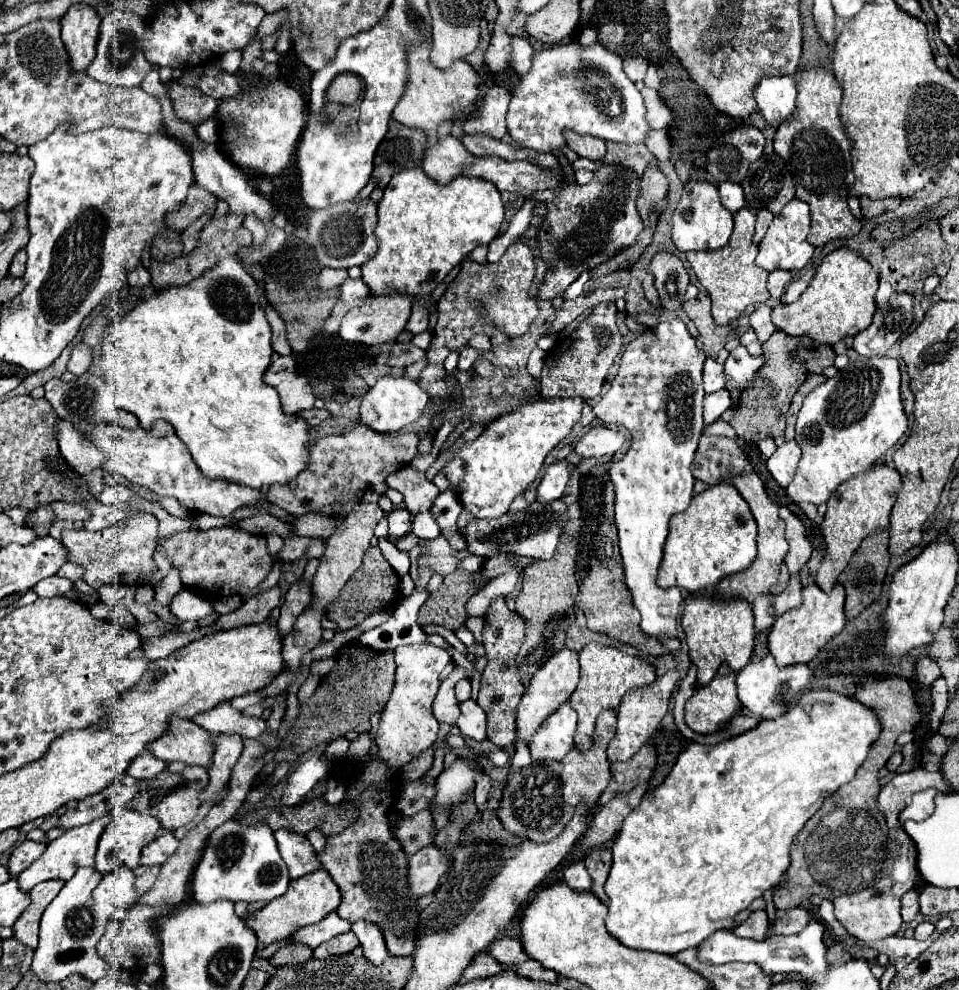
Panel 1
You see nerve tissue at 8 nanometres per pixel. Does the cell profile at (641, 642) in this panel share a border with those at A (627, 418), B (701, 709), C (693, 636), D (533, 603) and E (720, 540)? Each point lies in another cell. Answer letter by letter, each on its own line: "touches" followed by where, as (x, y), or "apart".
A: touches (631, 595)
B: apart
C: apart
D: touches (576, 594)
E: apart

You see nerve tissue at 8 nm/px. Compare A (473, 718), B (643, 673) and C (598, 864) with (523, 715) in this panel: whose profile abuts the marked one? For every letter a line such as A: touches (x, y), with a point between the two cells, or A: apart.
A: apart
B: touches (579, 676)
C: apart

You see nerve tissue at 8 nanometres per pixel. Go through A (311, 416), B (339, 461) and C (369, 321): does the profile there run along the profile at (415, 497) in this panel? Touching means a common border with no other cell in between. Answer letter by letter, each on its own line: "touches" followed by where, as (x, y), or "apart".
A: apart
B: touches (396, 471)
C: apart

